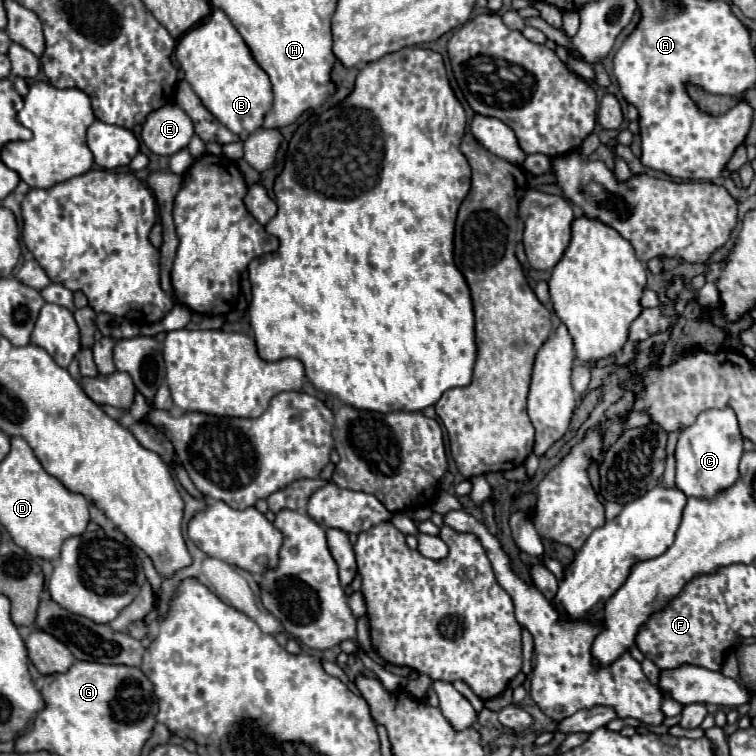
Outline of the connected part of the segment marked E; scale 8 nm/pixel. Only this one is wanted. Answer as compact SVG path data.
M166 104L150 116L142 126L142 142L154 152L162 156L172 156L174 152L188 146L194 134L192 120L178 104Z

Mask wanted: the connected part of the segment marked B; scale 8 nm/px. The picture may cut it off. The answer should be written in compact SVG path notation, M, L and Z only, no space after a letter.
M214 8L206 20L180 36L174 54L184 70L184 80L228 130L246 140L262 126L264 114L272 108L270 80L254 62L246 42L220 8Z

